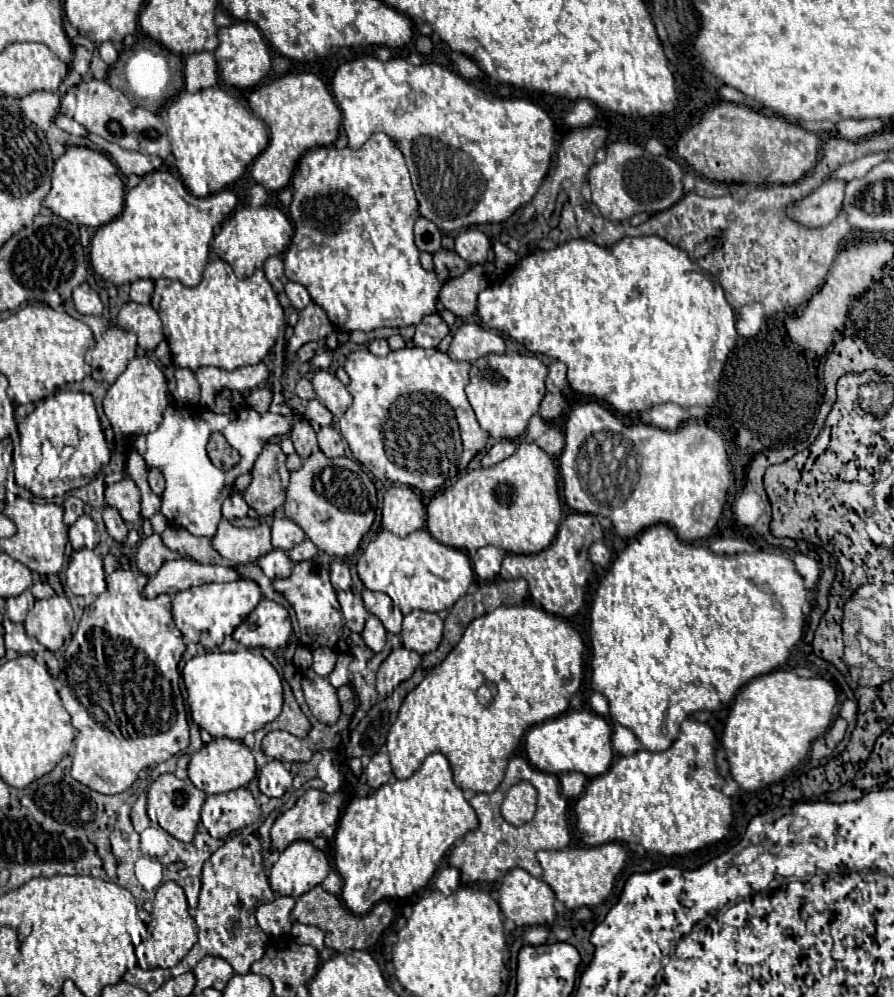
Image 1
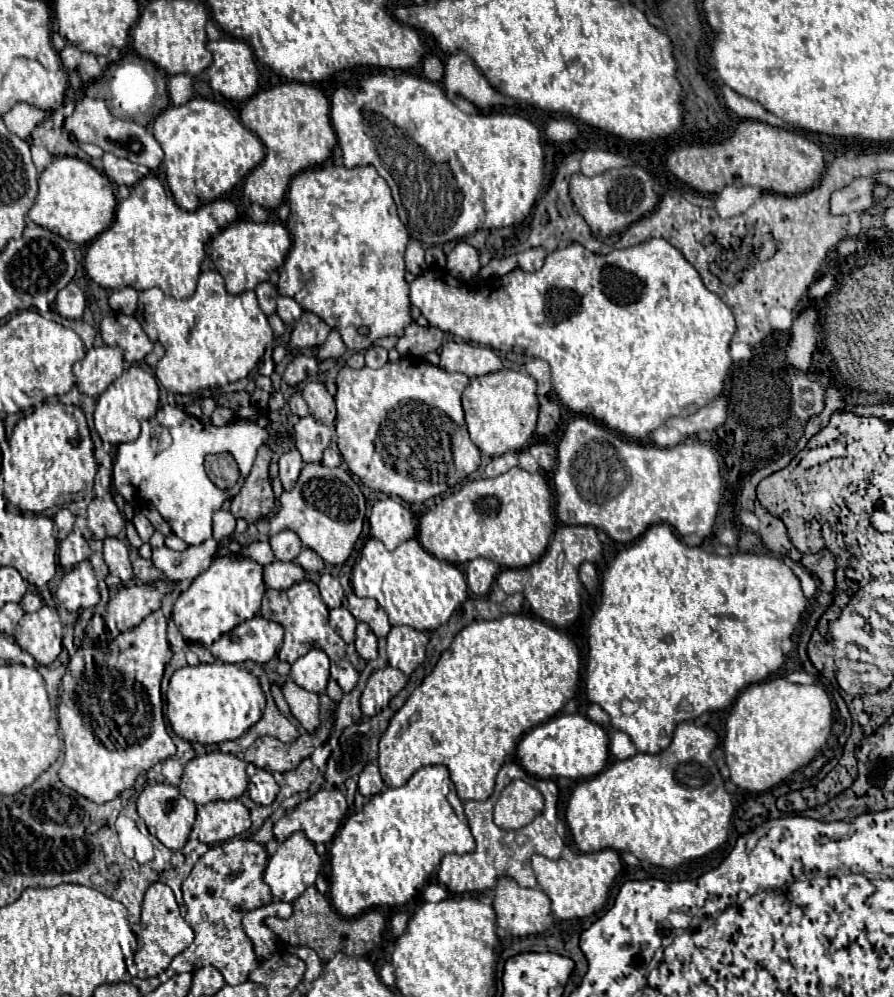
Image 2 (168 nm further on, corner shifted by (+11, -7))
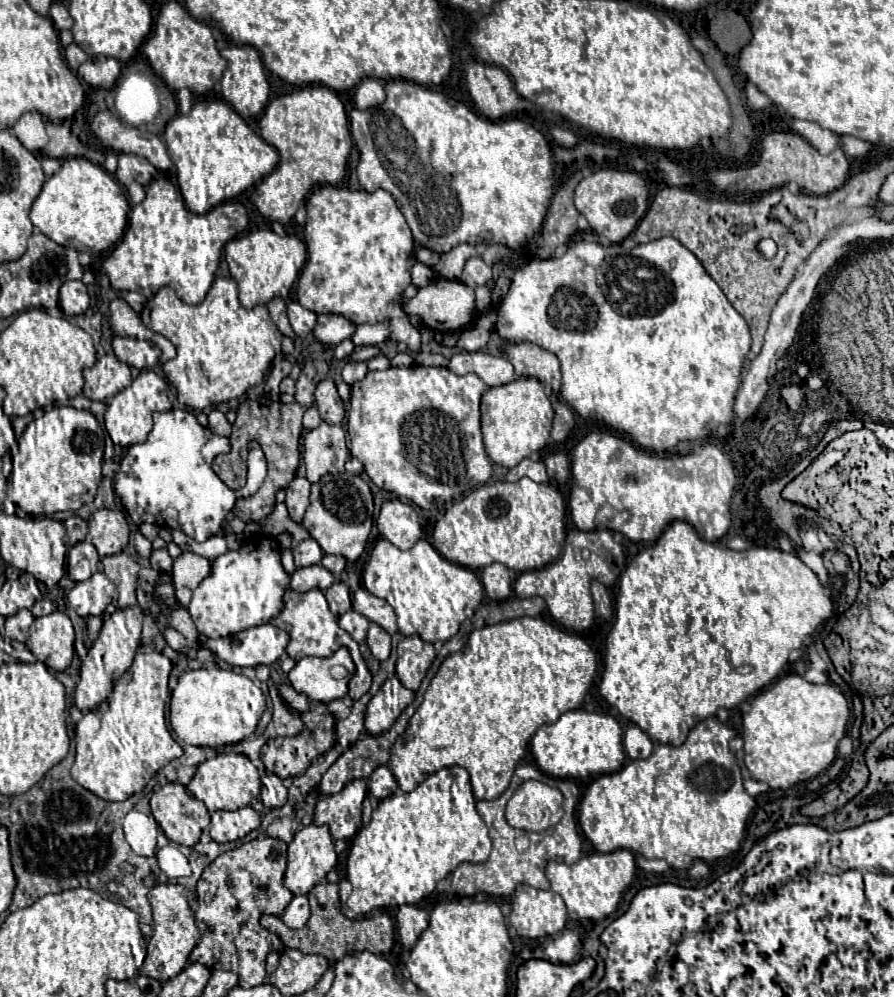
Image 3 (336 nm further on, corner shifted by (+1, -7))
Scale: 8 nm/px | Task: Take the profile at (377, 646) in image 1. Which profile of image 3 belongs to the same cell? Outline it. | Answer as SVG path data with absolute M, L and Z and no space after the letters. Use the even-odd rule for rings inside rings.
M376 623L370 625L368 629L368 647L372 651L372 655L378 659L378 661L384 661L388 659L390 655L390 635Z

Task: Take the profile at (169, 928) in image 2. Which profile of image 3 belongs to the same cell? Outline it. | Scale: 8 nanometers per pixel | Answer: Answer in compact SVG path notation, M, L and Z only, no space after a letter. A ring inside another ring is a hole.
M174 883L154 885L150 889L148 899L150 899L152 913L154 913L154 923L152 923L154 935L148 943L148 955L144 959L144 969L148 977L158 979L158 981L168 981L186 967L188 955L200 939L200 931L194 923L194 913L188 907L186 889L182 885L174 885Z

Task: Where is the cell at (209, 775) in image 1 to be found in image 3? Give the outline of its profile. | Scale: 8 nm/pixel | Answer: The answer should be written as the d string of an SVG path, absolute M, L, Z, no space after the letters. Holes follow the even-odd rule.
M226 753L226 755L216 755L212 759L206 759L204 763L198 765L196 775L186 787L196 799L204 801L206 809L210 813L220 811L220 809L240 809L250 805L252 799L260 795L260 775L258 769L250 763L246 755L240 753Z

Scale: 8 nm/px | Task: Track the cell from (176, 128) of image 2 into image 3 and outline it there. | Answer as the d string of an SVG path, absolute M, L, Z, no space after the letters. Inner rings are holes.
M221 100L198 101L188 115L178 115L168 121L164 139L178 171L178 187L184 203L198 215L246 191L278 165L276 149L262 141L246 121Z

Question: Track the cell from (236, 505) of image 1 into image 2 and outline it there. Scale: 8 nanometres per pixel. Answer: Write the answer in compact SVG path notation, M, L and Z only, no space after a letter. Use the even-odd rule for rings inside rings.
M220 509L214 515L214 537L216 537L216 541L220 541L226 535L232 535L234 527L236 527L236 519L232 517L230 511L222 511Z

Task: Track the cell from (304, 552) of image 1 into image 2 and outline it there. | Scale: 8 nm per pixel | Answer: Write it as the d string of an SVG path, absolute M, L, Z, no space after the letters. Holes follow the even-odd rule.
M302 549L302 553L294 559L294 563L300 565L302 569L306 569L306 571L322 571L326 567L324 559L318 557L312 549Z

